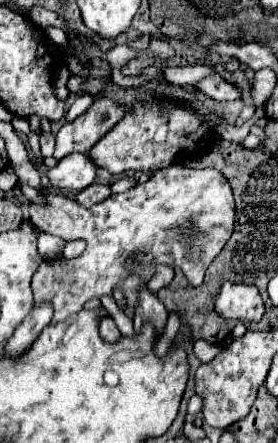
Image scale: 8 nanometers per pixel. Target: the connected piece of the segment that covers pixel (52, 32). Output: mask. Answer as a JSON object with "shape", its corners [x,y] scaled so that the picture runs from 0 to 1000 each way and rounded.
{"shape":[[[169,65],[162,74],[169,74],[169,88],[176,88],[191,102],[205,102],[205,106],[234,106],[234,102],[248,97],[241,74],[219,70],[219,65]]]}

